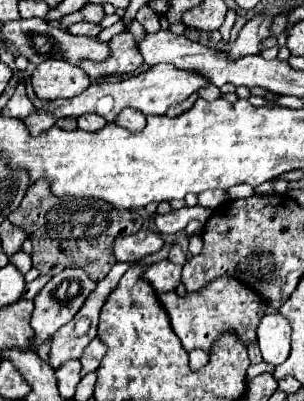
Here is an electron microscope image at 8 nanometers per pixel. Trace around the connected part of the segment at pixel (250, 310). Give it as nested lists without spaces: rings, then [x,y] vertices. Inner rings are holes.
[[[222,276],[210,282],[206,288],[198,292],[188,292],[184,296],[178,296],[176,292],[164,292],[158,294],[162,306],[168,310],[170,324],[180,338],[182,346],[192,352],[192,350],[204,350],[206,354],[212,354],[212,346],[220,340],[222,334],[234,332],[240,342],[248,348],[256,340],[256,328],[260,322],[262,308],[268,306],[268,300],[258,294],[256,290],[250,290],[250,286],[244,286],[242,282],[236,282],[234,278]]]

